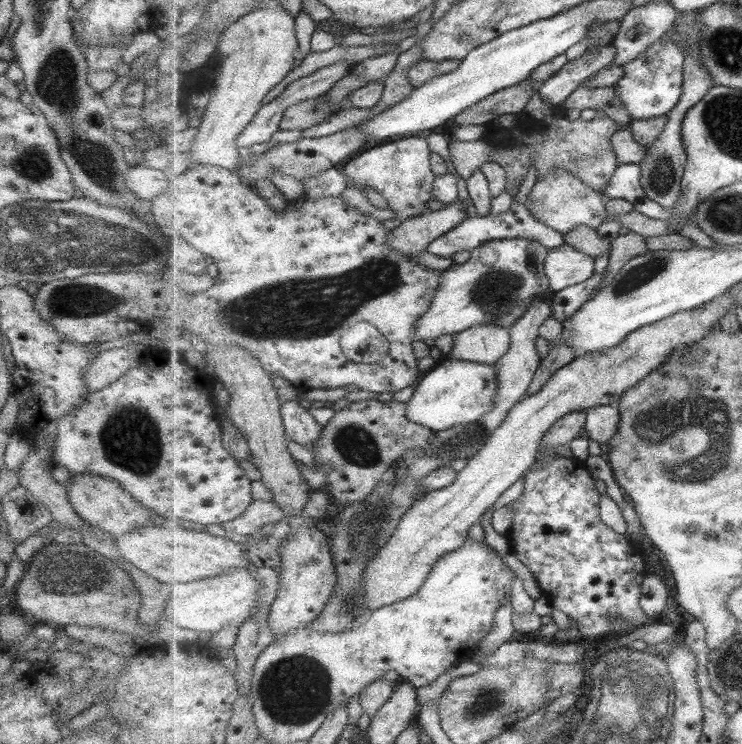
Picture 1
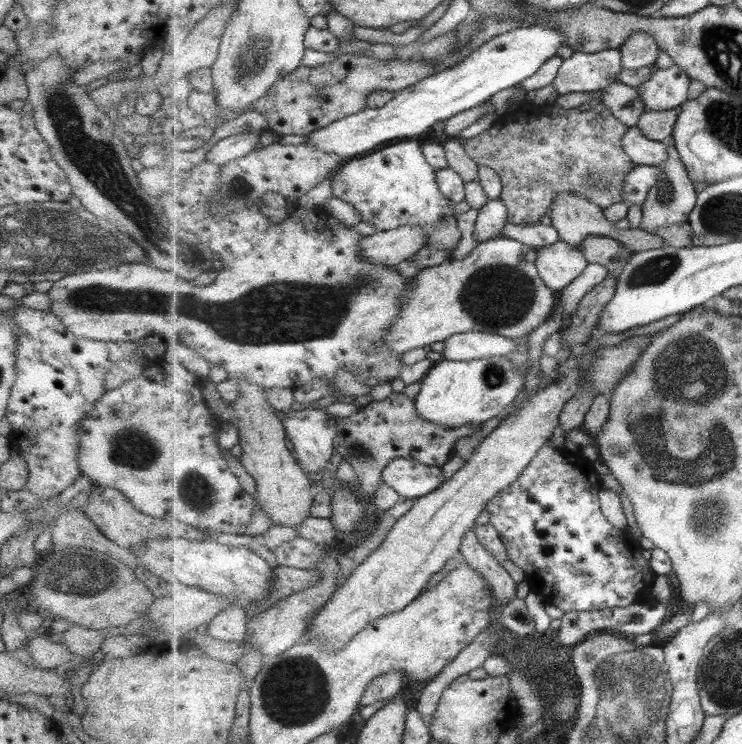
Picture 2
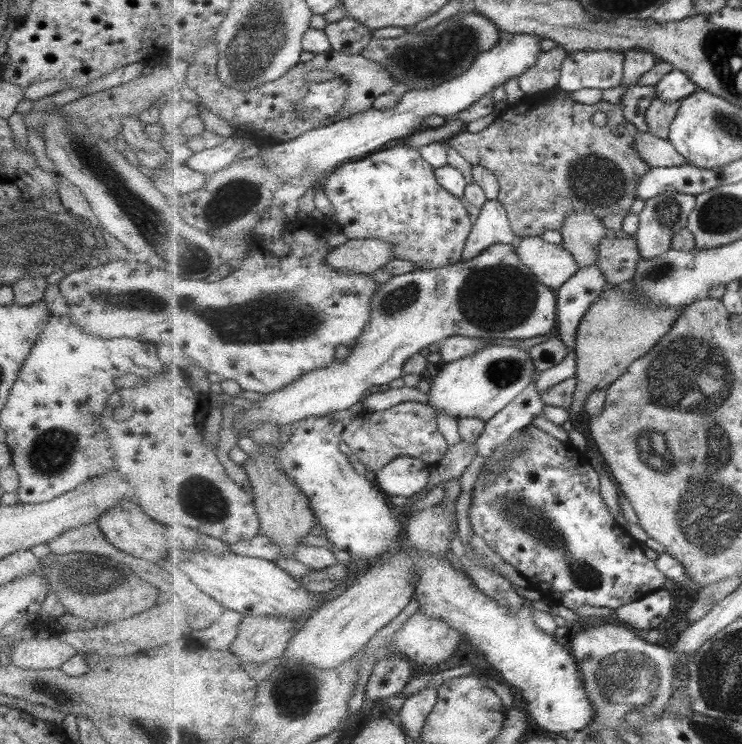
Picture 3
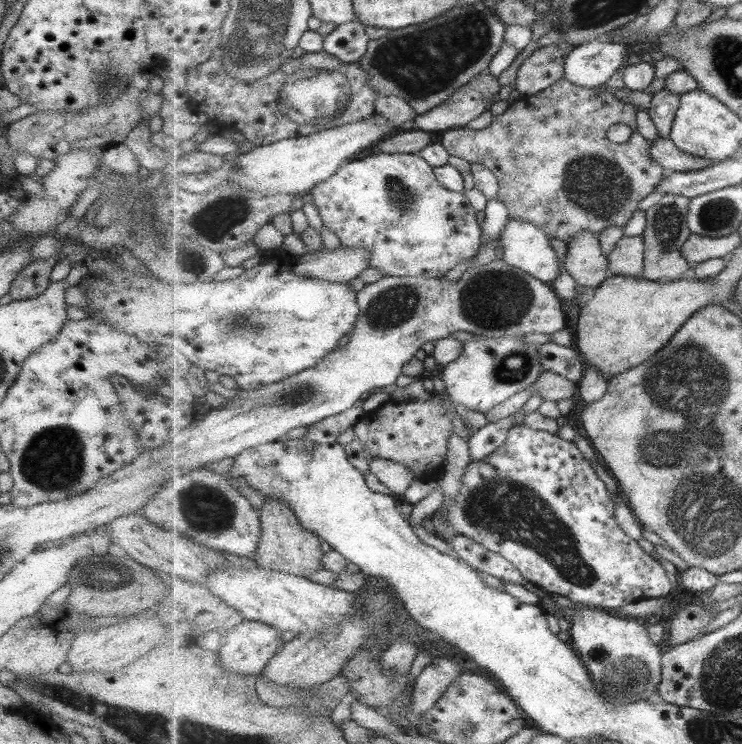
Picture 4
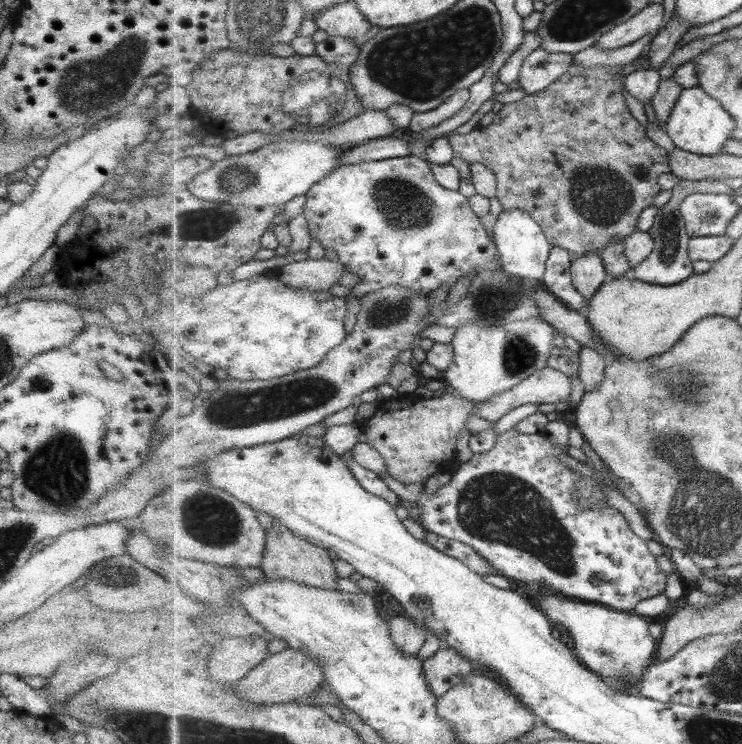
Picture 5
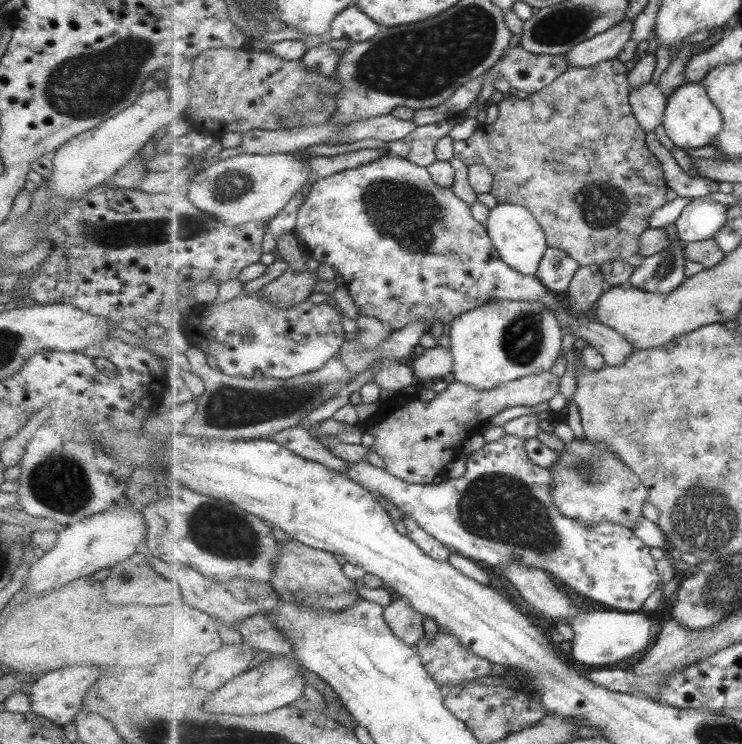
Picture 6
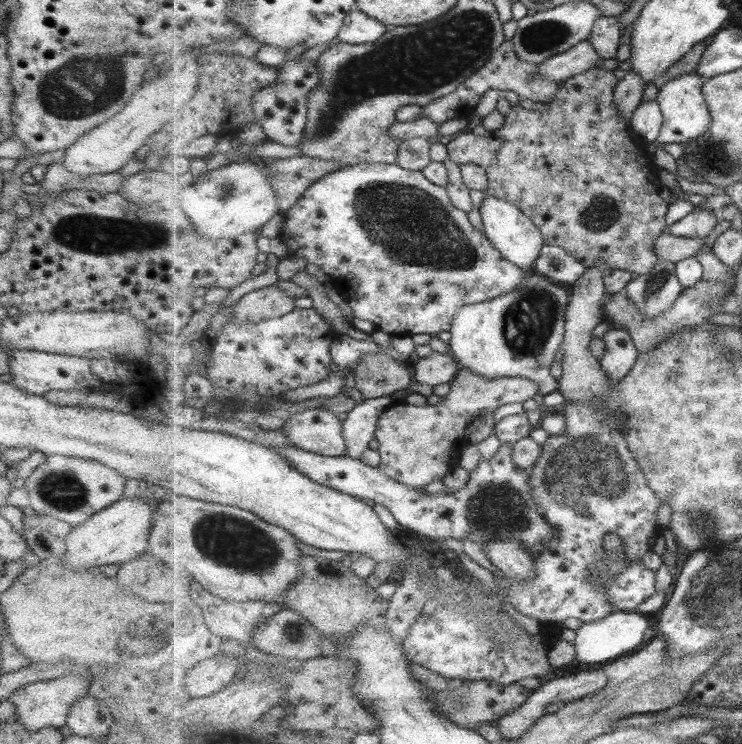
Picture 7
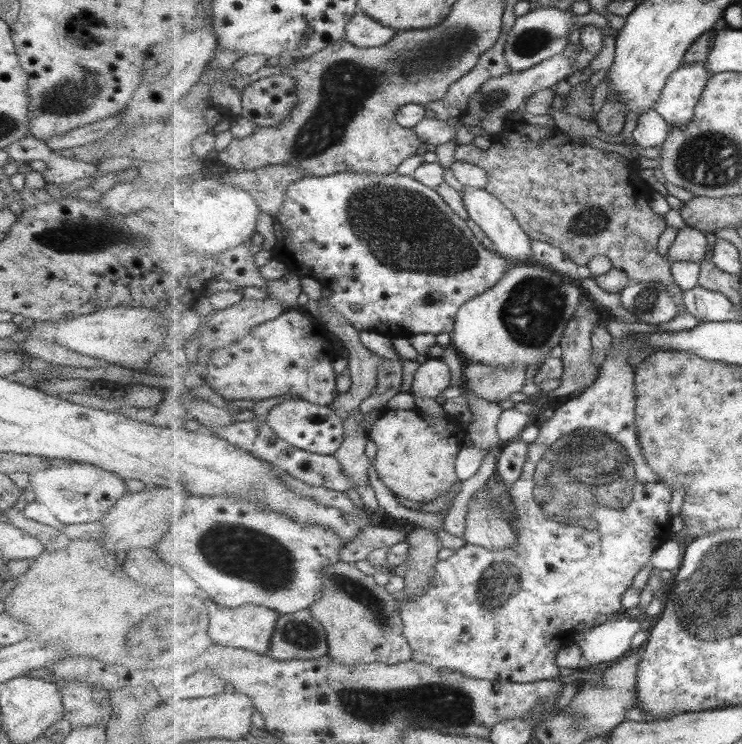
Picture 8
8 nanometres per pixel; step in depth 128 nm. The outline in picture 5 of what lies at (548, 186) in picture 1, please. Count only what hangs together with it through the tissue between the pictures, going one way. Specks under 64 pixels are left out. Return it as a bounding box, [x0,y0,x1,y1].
[571,251,607,302]

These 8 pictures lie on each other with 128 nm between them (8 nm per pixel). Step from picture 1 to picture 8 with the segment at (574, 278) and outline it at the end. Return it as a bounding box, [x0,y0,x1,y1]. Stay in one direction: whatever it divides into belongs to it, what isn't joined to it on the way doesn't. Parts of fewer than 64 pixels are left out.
[462,186,533,264]

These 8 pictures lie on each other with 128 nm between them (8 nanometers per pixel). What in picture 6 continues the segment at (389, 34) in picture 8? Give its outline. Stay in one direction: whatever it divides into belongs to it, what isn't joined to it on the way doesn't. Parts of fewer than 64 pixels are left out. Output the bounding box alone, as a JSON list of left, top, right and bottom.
[328,4,381,43]

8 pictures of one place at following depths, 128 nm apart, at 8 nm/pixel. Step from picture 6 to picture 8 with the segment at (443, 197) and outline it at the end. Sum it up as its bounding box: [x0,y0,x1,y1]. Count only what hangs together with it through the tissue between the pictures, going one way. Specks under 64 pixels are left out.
[271,171,675,684]

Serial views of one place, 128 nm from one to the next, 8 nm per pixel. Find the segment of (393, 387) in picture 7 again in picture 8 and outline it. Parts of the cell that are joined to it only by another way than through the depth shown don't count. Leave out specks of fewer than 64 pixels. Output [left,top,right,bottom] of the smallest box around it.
[319,298,383,420]

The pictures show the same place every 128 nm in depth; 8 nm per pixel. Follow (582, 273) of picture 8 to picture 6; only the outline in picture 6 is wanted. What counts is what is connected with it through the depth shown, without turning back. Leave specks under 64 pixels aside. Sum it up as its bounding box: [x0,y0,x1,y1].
[536,247,580,298]

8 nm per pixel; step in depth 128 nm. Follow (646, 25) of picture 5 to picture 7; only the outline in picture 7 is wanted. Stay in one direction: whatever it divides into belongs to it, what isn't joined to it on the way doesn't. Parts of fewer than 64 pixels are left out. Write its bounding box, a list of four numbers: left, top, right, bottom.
[538,41,602,85]

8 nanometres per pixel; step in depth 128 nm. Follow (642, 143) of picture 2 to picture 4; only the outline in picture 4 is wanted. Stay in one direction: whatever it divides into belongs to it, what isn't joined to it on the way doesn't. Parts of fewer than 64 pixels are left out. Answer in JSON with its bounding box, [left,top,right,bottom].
[653,137,718,172]

